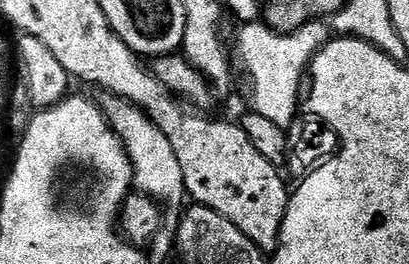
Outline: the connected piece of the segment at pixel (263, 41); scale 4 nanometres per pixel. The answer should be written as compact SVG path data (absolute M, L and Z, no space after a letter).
M257 21L245 23L239 29L241 31L236 35L236 47L240 50L240 59L244 62L244 71L248 74L249 81L252 82L251 110L255 114L274 121L274 125L285 129L291 127L293 121L298 117L296 106L302 103L302 95L300 99L300 82L303 79L305 82L306 72L309 70L312 60L315 59L317 51L321 50L325 43L329 42L329 24L324 21L313 21L296 31L281 33L273 31L265 22Z

